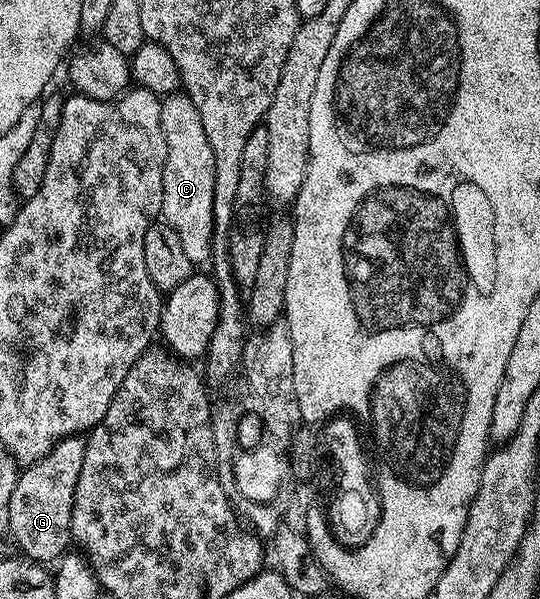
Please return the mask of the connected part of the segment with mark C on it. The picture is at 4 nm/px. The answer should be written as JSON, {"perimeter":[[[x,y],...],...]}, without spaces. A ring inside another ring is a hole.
{"perimeter":[[[171,94],[162,100],[160,126],[164,130],[166,164],[164,166],[164,194],[161,219],[179,235],[194,266],[205,265],[211,259],[214,237],[212,198],[216,186],[216,162],[212,158],[212,146],[208,146],[208,134],[204,134],[204,122],[184,94]]]}

